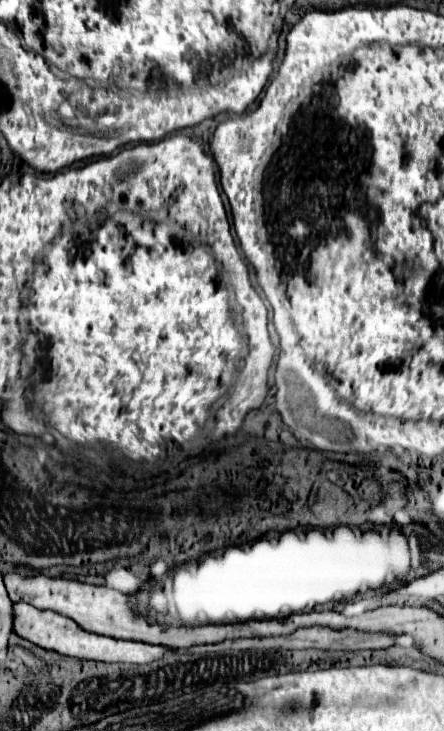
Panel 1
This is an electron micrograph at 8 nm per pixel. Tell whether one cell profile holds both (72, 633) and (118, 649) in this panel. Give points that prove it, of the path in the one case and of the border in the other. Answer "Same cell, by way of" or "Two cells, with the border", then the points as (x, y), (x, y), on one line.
Same cell, by way of (95, 645)

